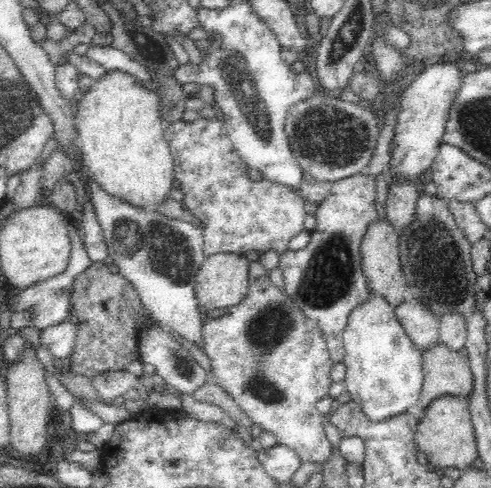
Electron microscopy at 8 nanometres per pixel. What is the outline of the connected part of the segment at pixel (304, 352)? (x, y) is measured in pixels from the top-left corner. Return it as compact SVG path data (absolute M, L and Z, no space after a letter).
M268 274L252 278L249 282L246 294L241 298L240 302L226 308L224 315L213 318L213 316L207 314L201 328L201 334L203 334L203 350L205 350L205 353L210 358L210 366L212 366L212 370L206 373L206 383L222 387L228 395L234 397L234 401L236 401L240 409L250 417L253 424L262 428L262 431L271 432L276 437L278 445L293 449L301 458L302 463L311 462L322 464L331 458L333 448L323 430L323 416L317 410L316 404L318 404L318 400L322 400L324 396L328 396L329 394L329 388L333 383L330 377L330 371L334 362L326 349L325 340L321 336L319 327L316 327L316 324L312 323L312 320L305 318L303 312L301 312L299 308L297 308L297 304L284 293L284 290L276 287L272 281L270 281Z

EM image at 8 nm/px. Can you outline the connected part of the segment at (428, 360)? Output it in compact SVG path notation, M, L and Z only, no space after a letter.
M438 340L432 348L422 350L423 386L418 407L425 411L437 399L449 395L469 398L475 388L475 374L466 358Z

